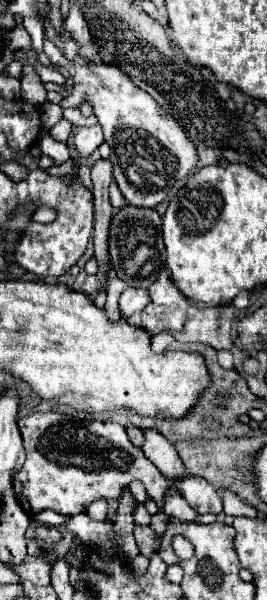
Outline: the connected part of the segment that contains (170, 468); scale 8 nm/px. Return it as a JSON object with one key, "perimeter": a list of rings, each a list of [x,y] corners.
{"perimeter":[[[145,430],[145,438],[147,438],[147,444],[143,446],[143,452],[157,468],[161,468],[161,474],[165,478],[173,480],[173,478],[187,476],[187,470],[181,458],[177,456],[175,446],[167,438],[163,438],[159,432],[153,432],[153,430]]]}

